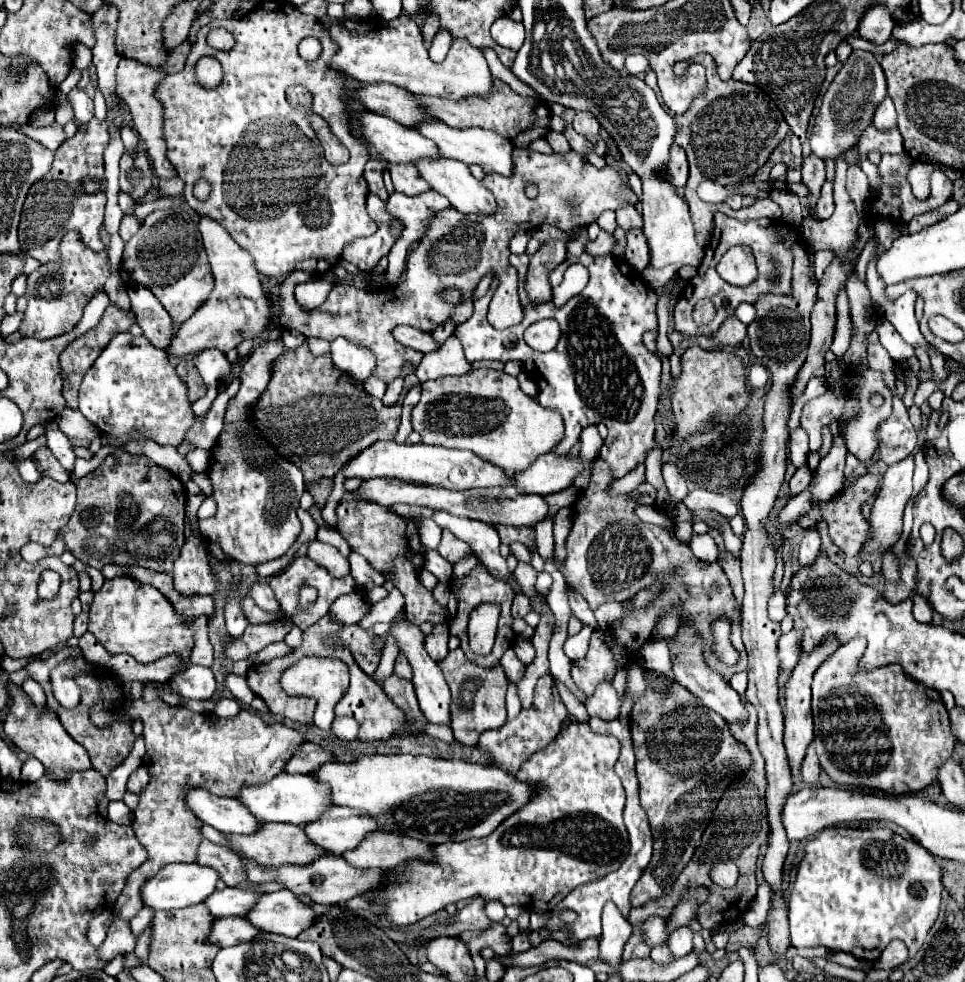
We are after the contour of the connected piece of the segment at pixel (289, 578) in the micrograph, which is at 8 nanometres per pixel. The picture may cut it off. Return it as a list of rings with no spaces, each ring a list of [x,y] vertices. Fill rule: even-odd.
[[[297,557],[289,567],[285,567],[281,573],[273,575],[273,577],[269,579],[269,585],[271,585],[273,593],[275,593],[275,597],[277,597],[279,605],[281,605],[281,609],[283,609],[283,611],[293,619],[293,623],[299,625],[299,627],[309,627],[309,625],[317,623],[323,615],[327,615],[331,603],[333,603],[339,595],[345,595],[345,593],[355,591],[355,581],[353,581],[351,575],[345,577],[345,579],[333,579],[323,567],[311,565],[311,559],[309,559],[309,557]],[[303,583],[307,583],[307,585],[311,585],[311,587],[315,587],[315,589],[319,591],[317,603],[315,603],[309,611],[303,611],[303,609],[299,607],[299,603],[297,603],[297,593],[299,593],[299,589],[301,589]]]

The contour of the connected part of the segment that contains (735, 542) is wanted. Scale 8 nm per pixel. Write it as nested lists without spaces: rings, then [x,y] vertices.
[[[727,523],[721,525],[721,535],[725,537],[725,547],[727,547],[731,553],[739,555],[739,549],[741,549],[741,537],[737,537],[737,535],[731,531],[731,527],[729,527]]]

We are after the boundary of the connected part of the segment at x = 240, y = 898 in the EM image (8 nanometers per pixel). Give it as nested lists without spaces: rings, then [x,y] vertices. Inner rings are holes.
[[[225,887],[223,891],[213,891],[203,903],[213,917],[229,917],[229,915],[245,915],[259,897],[261,895],[253,891]]]

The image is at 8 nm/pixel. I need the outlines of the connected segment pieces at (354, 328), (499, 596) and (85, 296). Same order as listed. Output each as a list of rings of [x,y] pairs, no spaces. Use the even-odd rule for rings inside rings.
[[[513,149],[513,173],[509,177],[499,173],[487,173],[481,181],[497,199],[497,209],[491,215],[463,215],[449,207],[449,211],[439,211],[435,219],[427,225],[427,231],[419,243],[413,245],[407,257],[407,279],[397,285],[379,289],[357,289],[357,287],[333,287],[327,301],[313,311],[303,311],[295,299],[293,289],[297,283],[313,279],[311,273],[295,271],[285,277],[277,297],[277,323],[281,329],[299,331],[305,337],[321,337],[333,341],[335,337],[347,337],[355,343],[369,347],[377,355],[375,375],[391,383],[405,361],[411,361],[415,367],[421,363],[423,355],[405,349],[391,335],[397,325],[411,325],[421,331],[429,331],[439,323],[447,321],[455,311],[453,303],[447,303],[441,293],[443,289],[459,289],[461,301],[473,299],[475,287],[487,271],[493,271],[499,277],[499,329],[519,325],[525,315],[525,307],[519,301],[519,277],[517,269],[509,265],[509,239],[519,229],[539,227],[543,223],[557,225],[567,233],[577,225],[589,225],[597,221],[601,211],[617,209],[623,203],[637,203],[635,193],[625,185],[621,175],[613,167],[597,169],[589,163],[583,163],[581,155],[569,151],[565,155],[543,155],[529,149]],[[527,183],[537,183],[539,195],[527,199]]]
[[[479,563],[473,571],[471,571],[471,575],[463,581],[463,585],[461,585],[461,589],[459,589],[459,605],[457,605],[457,613],[455,613],[455,617],[451,617],[449,619],[449,631],[451,631],[451,635],[457,635],[459,639],[461,639],[461,649],[465,651],[465,655],[467,655],[467,659],[469,661],[473,661],[473,663],[477,663],[477,665],[483,665],[483,667],[495,667],[495,665],[499,665],[499,661],[501,661],[501,655],[505,653],[505,649],[509,649],[511,647],[511,643],[513,643],[513,639],[515,639],[515,631],[513,631],[513,627],[511,627],[511,623],[513,623],[513,615],[511,615],[511,603],[513,603],[513,599],[515,599],[515,591],[509,587],[509,585],[503,585],[501,581],[497,581],[497,579],[493,579],[489,573],[487,573],[487,569]],[[483,601],[489,601],[489,603],[499,603],[501,605],[501,621],[499,621],[499,631],[497,631],[497,641],[499,641],[499,649],[495,649],[493,653],[499,653],[499,655],[487,655],[487,657],[479,657],[479,655],[473,655],[471,651],[469,651],[469,645],[467,645],[467,619],[469,619],[469,613],[471,613],[471,609],[473,609],[473,605],[479,605],[479,603],[483,603]]]
[[[104,225],[101,227],[101,238],[105,243],[105,249],[103,253],[95,253],[83,243],[83,239],[79,239],[77,231],[67,231],[67,235],[59,245],[61,259],[57,263],[45,263],[37,271],[27,275],[27,291],[25,291],[27,309],[23,315],[23,323],[19,325],[19,333],[23,337],[53,339],[69,333],[79,323],[87,301],[95,295],[99,287],[105,285],[109,277],[109,265],[107,265],[109,235]]]

